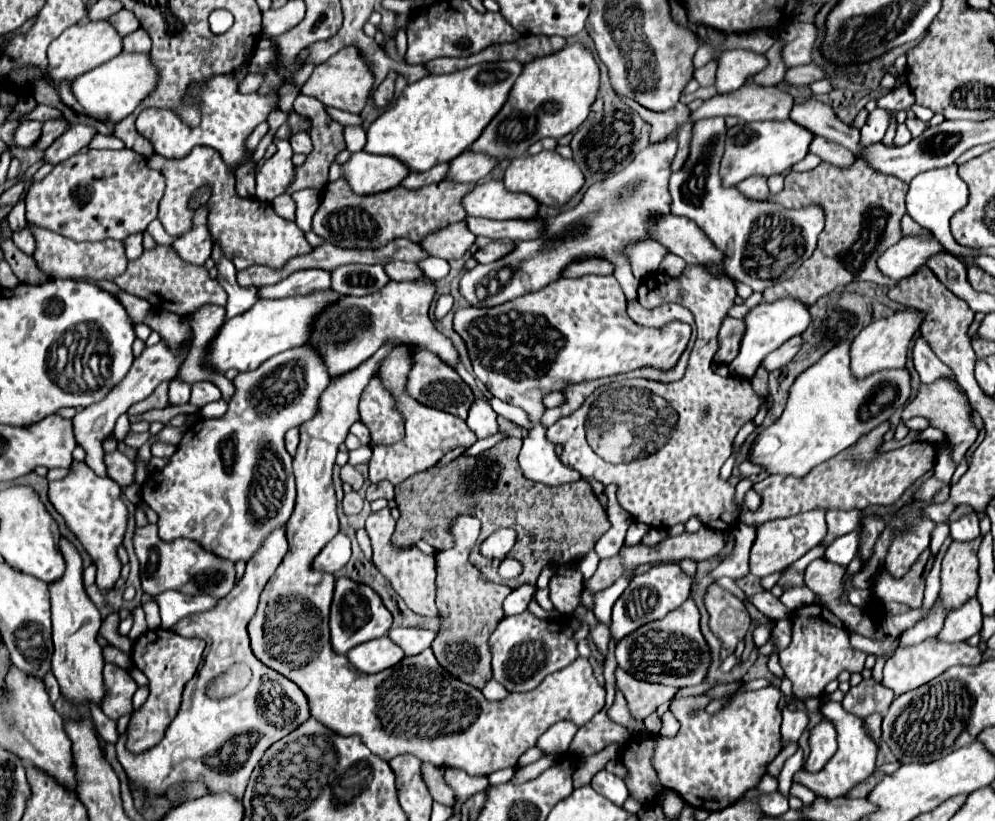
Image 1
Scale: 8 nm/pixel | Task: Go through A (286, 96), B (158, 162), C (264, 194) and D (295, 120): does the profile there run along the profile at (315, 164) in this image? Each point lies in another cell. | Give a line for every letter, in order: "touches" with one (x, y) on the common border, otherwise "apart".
A: touches (294, 101)
B: apart
C: touches (293, 180)
D: touches (298, 113)

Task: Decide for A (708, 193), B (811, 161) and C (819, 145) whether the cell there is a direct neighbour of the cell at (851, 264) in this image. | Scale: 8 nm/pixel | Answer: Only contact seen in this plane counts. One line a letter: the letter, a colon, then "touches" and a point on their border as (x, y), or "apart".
A: touches (816, 241)
B: touches (807, 170)
C: touches (839, 166)

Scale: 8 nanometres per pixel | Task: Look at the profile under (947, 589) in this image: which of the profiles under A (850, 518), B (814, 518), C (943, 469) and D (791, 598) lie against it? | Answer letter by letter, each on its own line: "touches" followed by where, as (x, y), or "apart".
A: apart
B: apart
C: apart
D: apart

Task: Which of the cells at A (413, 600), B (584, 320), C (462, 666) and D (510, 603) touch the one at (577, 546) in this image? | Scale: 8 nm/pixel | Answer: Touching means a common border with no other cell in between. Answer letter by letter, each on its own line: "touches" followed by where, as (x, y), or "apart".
A: touches (392, 541)
B: touches (537, 480)
C: touches (453, 536)
D: touches (523, 584)

